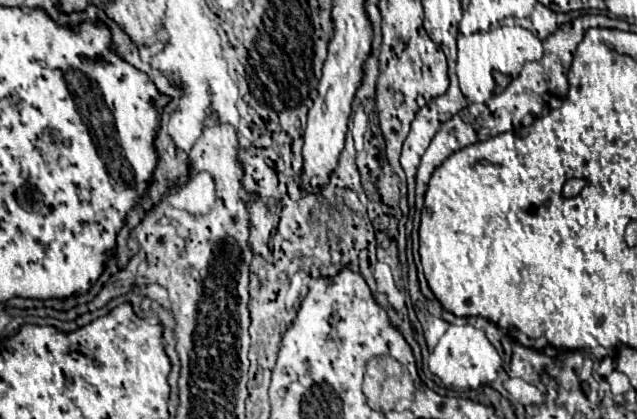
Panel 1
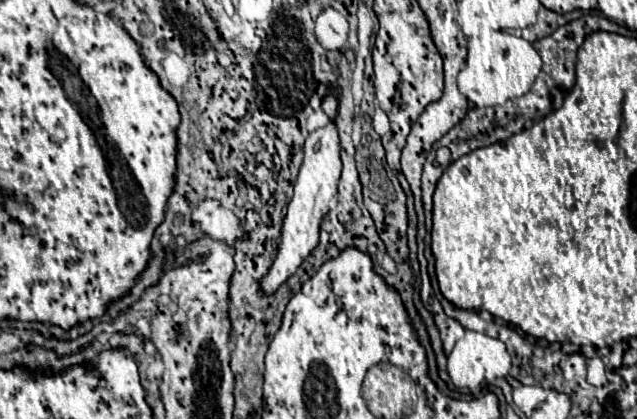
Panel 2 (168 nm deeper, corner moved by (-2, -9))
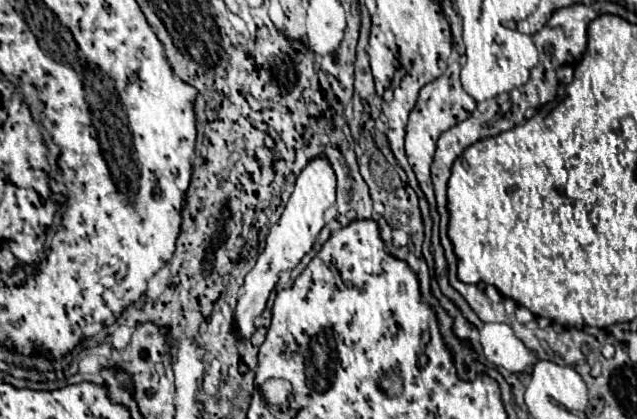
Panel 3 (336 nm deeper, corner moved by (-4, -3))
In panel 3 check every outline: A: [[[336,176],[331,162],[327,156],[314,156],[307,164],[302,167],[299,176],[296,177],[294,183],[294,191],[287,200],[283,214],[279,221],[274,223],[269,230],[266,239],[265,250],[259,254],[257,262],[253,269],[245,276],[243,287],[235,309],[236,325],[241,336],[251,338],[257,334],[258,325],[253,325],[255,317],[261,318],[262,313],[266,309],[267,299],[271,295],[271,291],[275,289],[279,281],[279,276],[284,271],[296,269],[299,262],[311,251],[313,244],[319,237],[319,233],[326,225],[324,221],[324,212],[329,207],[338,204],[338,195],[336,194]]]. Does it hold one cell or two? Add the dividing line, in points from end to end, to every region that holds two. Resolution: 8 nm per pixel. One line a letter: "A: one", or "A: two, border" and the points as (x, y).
A: one

